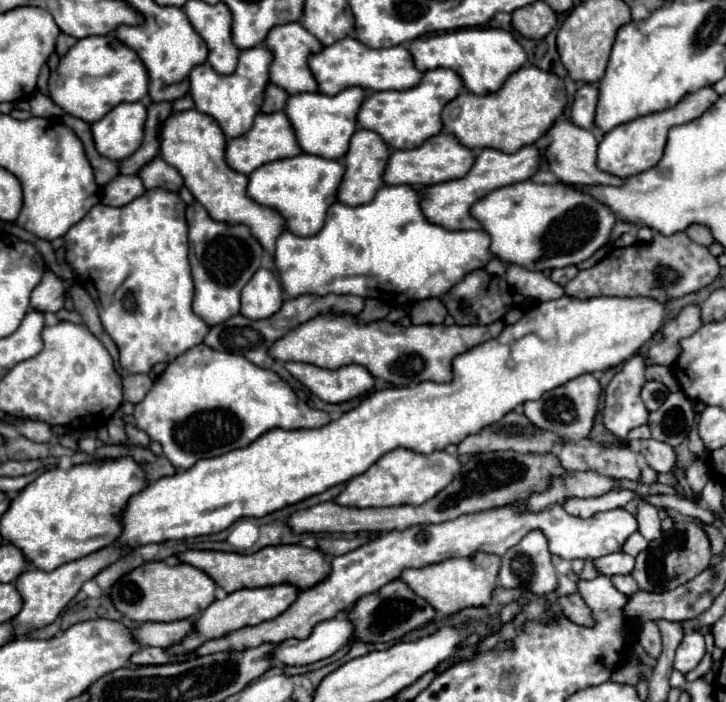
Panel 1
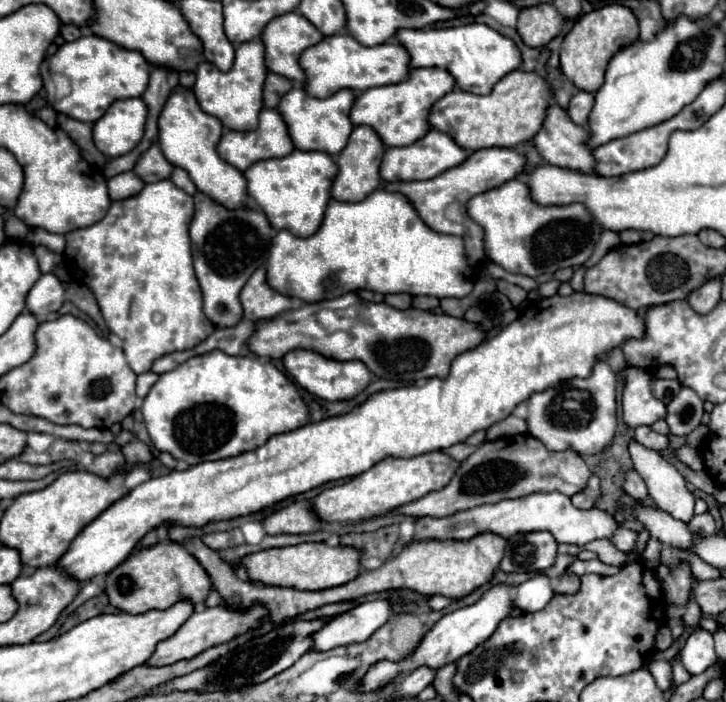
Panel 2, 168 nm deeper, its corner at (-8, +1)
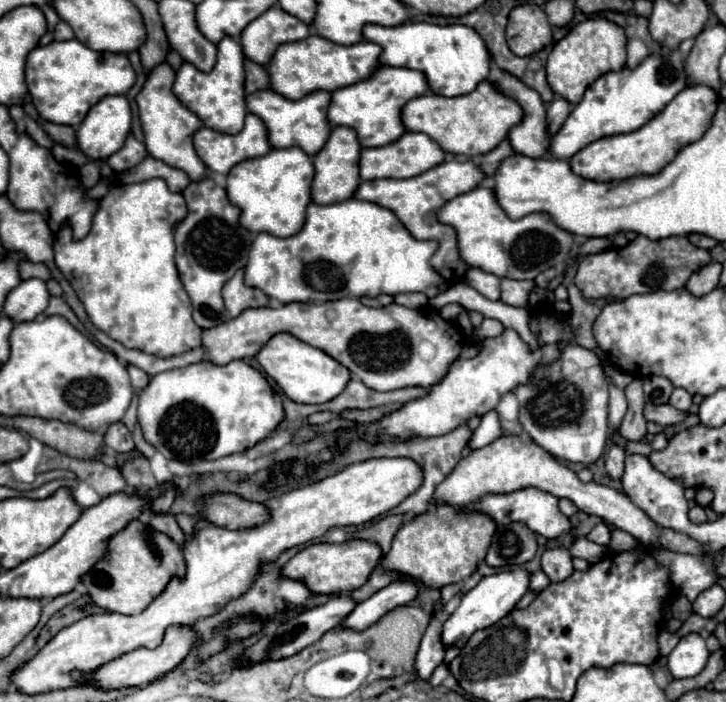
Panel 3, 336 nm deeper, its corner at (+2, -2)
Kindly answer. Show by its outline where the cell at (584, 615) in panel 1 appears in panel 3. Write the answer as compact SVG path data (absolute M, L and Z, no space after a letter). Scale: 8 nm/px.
M565 547L545 551L543 553L543 559L541 559L541 565L543 565L543 571L547 573L547 577L553 583L565 581L573 573L571 555L569 555L569 549L565 549Z

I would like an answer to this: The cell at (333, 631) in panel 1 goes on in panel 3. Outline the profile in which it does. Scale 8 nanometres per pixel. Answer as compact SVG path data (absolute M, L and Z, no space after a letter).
M405 579L393 581L385 589L371 595L367 601L359 603L341 623L341 627L353 629L353 631L365 631L367 627L375 625L391 609L415 599L415 595L417 595L417 585L413 581L405 581Z

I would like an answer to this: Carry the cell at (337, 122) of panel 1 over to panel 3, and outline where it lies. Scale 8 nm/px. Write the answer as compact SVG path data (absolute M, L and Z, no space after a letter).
M273 89L257 91L253 95L247 95L247 109L263 119L269 131L271 147L285 149L285 147L299 147L307 155L317 155L331 133L331 123L327 121L327 109L329 109L331 93L329 91L317 91L309 97L303 97L301 101L289 101L275 93Z

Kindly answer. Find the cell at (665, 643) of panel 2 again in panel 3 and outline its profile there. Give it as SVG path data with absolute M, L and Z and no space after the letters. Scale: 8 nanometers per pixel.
M661 631L659 637L657 637L657 643L659 643L659 655L667 657L667 655L673 651L673 647L677 645L677 641L679 641L679 635L669 633L669 631Z

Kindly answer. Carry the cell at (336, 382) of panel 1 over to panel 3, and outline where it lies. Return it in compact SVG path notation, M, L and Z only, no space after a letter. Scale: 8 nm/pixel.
M279 333L257 353L257 361L263 367L263 371L273 377L279 387L285 391L285 395L297 403L325 403L335 399L345 385L349 383L349 369L323 353L321 349L313 349L311 345L305 345L303 341L297 341L295 337L289 337L289 333Z

